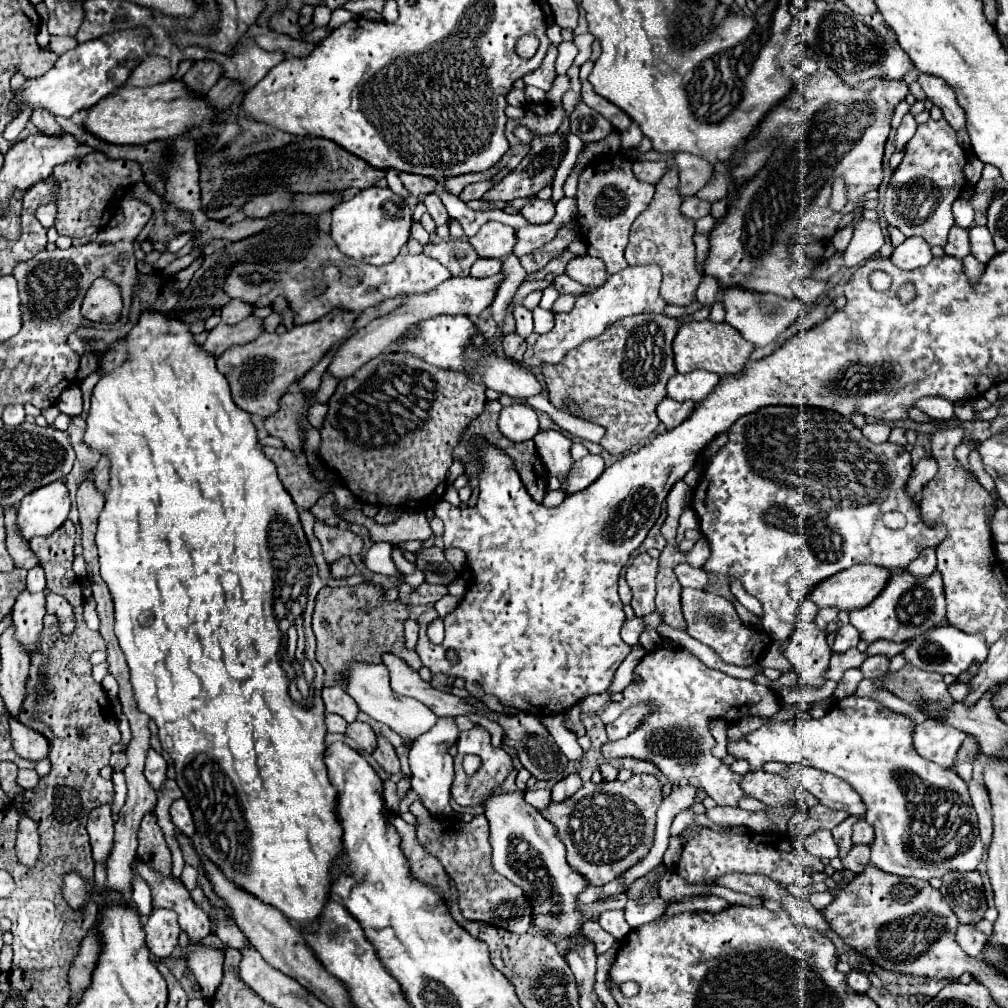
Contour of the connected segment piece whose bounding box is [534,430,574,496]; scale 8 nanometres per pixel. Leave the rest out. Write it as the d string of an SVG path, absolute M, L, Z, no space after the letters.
M540 430L534 438L534 444L538 448L540 460L544 462L548 474L562 482L560 490L564 492L564 496L568 496L568 492L564 490L564 480L568 478L568 470L574 464L572 456L570 456L570 446L572 446L570 438L556 430L546 430L546 432Z

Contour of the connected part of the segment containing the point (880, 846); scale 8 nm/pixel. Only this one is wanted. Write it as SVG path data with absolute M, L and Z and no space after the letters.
M848 696L838 700L830 712L820 720L800 720L790 718L776 724L762 726L754 732L748 732L744 738L732 742L728 740L726 748L738 760L746 760L750 770L762 768L766 762L784 762L784 764L804 764L828 774L834 774L846 780L864 800L868 812L866 822L874 826L874 842L870 862L882 872L896 876L914 876L930 880L942 876L944 872L972 872L986 852L978 828L974 808L968 804L968 784L952 770L944 770L934 762L924 760L912 746L912 720L884 708L872 698Z

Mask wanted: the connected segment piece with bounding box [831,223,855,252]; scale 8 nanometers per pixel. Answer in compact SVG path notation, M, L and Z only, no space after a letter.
M855 223L846 226L834 235L831 242L837 251L844 252L846 250L852 239L854 228Z

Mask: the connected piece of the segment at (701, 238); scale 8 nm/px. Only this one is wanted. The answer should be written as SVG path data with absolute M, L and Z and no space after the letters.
M695 233L694 243L696 246L696 264L697 266L702 266L708 256L710 248L708 236Z

